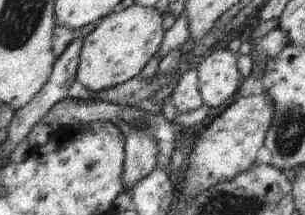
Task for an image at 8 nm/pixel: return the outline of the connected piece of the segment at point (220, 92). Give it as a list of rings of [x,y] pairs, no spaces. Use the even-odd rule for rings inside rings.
[[[224,45],[206,55],[196,69],[199,71],[201,94],[208,107],[220,107],[231,100],[244,79],[237,54]]]

